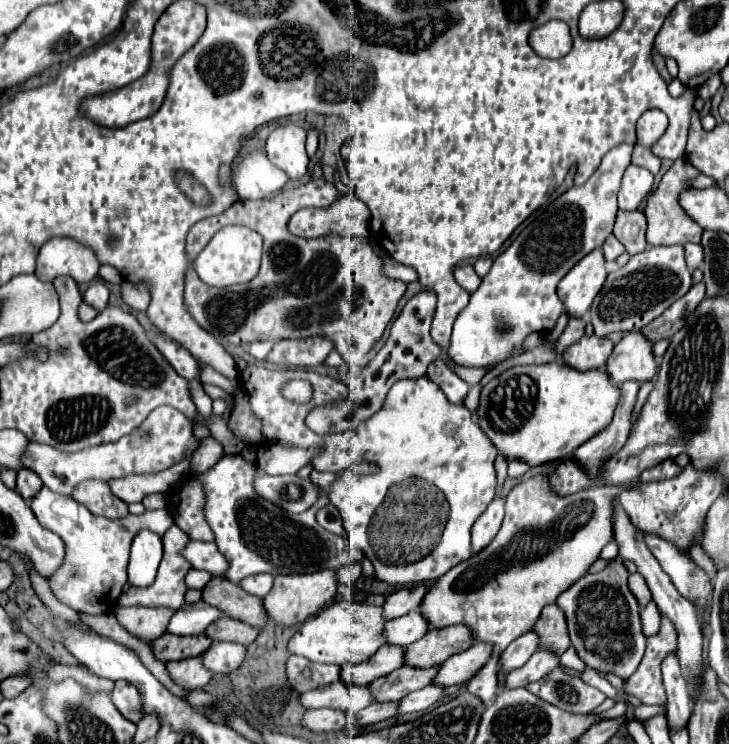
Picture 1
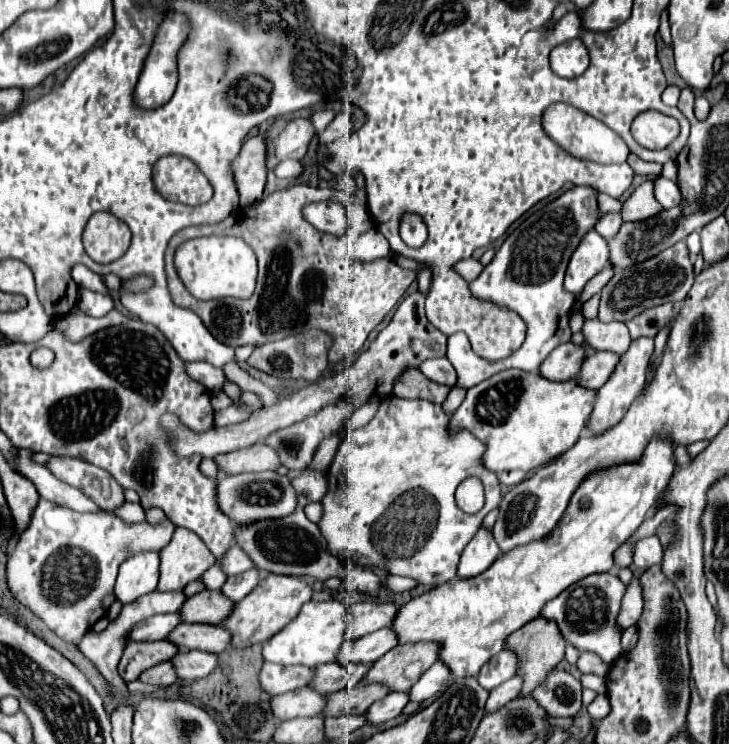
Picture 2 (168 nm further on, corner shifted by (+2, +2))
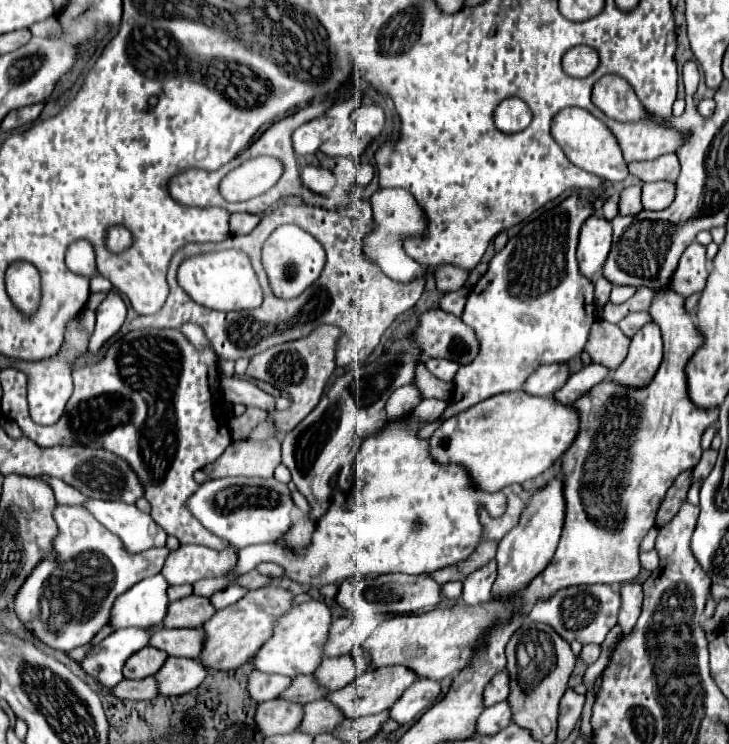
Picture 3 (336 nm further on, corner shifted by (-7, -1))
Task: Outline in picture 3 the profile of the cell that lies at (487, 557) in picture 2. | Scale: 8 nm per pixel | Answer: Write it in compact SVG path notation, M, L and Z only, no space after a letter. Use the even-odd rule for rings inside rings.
M495 559L487 565L475 569L463 581L463 603L479 605L491 597L491 587L495 583Z

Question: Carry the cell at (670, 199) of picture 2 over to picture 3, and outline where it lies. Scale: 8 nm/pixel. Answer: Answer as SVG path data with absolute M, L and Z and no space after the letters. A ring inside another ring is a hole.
M655 181L643 185L643 207L651 211L667 209L671 205L671 197L675 197L675 183L671 181Z

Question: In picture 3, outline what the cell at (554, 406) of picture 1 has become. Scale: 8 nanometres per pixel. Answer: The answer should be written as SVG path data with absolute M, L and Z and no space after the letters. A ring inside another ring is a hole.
M523 389L515 393L501 393L473 405L471 409L449 417L433 435L431 435L431 455L439 463L461 463L473 483L483 491L501 491L513 483L523 483L547 471L557 459L563 457L567 445L573 445L575 435L579 433L579 411L573 405L563 405L555 397L531 397Z

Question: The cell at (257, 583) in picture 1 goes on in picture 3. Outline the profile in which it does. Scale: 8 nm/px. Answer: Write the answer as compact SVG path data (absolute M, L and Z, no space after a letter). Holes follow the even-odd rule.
M229 585L227 589L215 593L215 595L211 597L211 603L215 605L215 609L223 609L223 607L229 607L229 605L237 603L239 599L243 599L247 591L249 591L247 587L241 587L241 585Z

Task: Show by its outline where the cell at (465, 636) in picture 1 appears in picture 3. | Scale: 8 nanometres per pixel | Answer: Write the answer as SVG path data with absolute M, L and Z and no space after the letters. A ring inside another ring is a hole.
M403 665L369 669L363 675L359 675L355 681L351 681L347 687L331 693L327 699L333 701L347 717L359 719L359 717L367 717L367 715L375 715L379 711L391 709L391 705L401 697L401 693L415 681L419 681L419 677L415 677L415 673L411 673L411 669L403 669Z

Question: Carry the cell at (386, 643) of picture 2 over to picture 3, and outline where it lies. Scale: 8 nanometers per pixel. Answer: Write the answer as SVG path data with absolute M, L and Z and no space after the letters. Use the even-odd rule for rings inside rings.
M347 653L345 657L325 659L315 671L315 677L323 687L337 691L349 685L363 671L367 671L367 657L363 657L363 653Z

